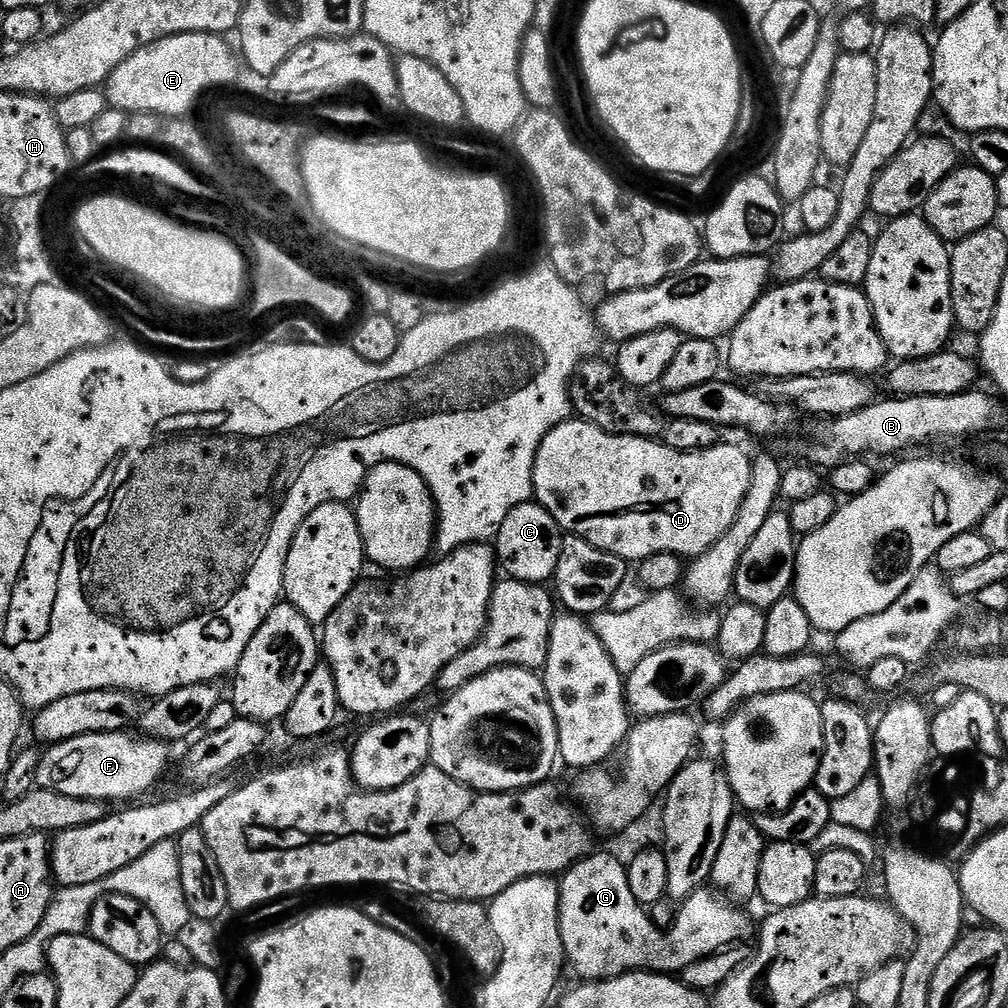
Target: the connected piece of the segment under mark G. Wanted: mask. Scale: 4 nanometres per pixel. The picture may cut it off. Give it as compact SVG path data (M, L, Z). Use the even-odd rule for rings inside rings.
M585 856L563 873L559 888L561 938L567 963L571 966L573 964L581 972L581 977L590 980L604 980L607 976L620 976L623 972L637 970L680 974L685 966L693 964L695 960L743 941L740 939L748 932L748 916L740 909L743 907L729 902L723 892L708 886L699 887L679 905L680 913L677 914L672 929L663 932L648 917L649 909L640 904L634 894L630 894L628 869L625 861L620 861L616 856Z

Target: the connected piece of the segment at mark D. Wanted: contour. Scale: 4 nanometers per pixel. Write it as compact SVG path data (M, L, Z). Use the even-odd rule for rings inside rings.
M569 418L551 428L546 438L538 446L536 461L532 471L532 491L535 503L541 504L552 517L560 523L565 533L581 536L590 546L598 546L598 550L606 550L610 554L622 557L629 562L639 562L654 554L669 552L681 558L701 556L730 526L734 526L734 518L738 518L738 510L742 510L742 502L746 498L746 490L750 490L750 474L752 473L753 457L747 456L736 444L717 442L712 448L703 448L697 452L679 452L666 446L659 439L642 436L613 436L611 432L602 430L592 421L581 418Z

